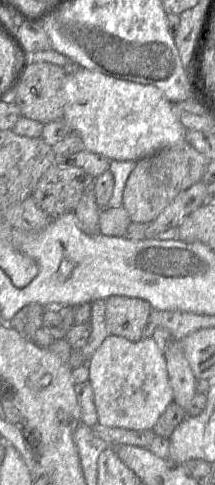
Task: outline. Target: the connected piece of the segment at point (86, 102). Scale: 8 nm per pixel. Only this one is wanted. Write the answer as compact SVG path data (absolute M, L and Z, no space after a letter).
M79 67L68 73L63 84L63 97L64 113L62 119L72 132L77 132L80 135L84 149L102 154L110 160L138 161L162 149L185 142L187 129L175 114L173 103L155 86L113 78L97 71Z

